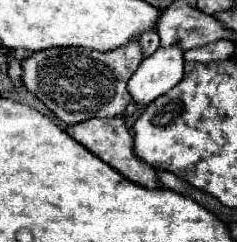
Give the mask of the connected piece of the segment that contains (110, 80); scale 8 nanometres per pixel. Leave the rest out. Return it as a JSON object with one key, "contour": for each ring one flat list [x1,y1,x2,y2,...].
{"contour":[[139,38,119,46,111,52,87,50,81,46,71,48,47,48,33,52,21,62,23,86,33,92,61,122,67,126,91,120,91,118,119,118,125,114,131,94,127,92,127,80,143,60]]}

